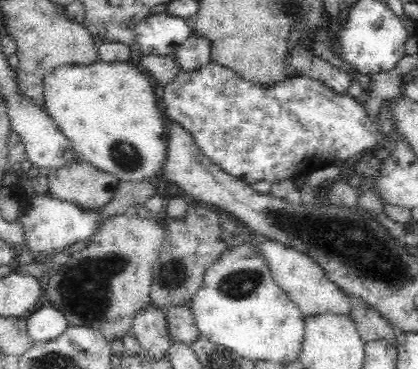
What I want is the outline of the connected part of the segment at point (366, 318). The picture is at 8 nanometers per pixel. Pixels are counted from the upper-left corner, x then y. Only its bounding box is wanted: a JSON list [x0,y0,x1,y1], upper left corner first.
[350,297,398,347]

